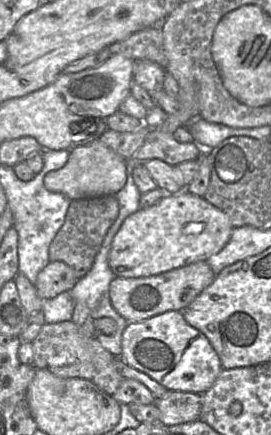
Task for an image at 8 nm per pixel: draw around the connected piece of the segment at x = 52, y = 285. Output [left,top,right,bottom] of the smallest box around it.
[35,261,79,300]

